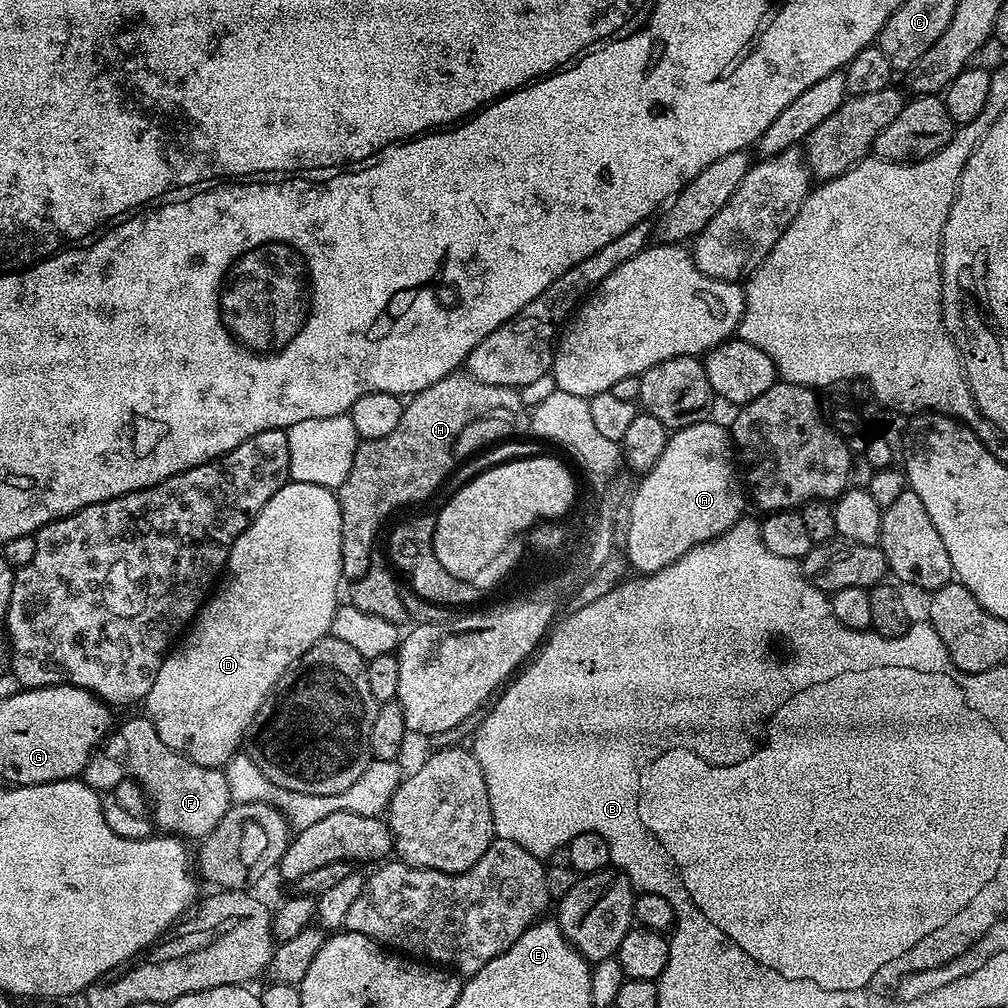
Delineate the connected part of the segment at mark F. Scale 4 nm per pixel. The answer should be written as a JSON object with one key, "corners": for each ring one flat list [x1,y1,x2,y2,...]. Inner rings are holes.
{"corners":[[140,714,118,728,103,741,99,750,93,752,82,773,84,783,97,790,112,790,125,777,131,778,150,793,151,819,161,833,181,838,209,836,233,803,223,771,198,766,193,760,170,750,170,746,158,738,158,730,154,730,147,715]]}

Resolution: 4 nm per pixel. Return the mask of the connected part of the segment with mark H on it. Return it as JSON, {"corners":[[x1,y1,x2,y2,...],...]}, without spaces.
{"corners":[[457,370,449,374,446,378,442,378,438,382,434,382,434,386,426,386,426,390,416,393,405,403,404,413,398,421,398,430,394,430,394,434,386,434,386,438,374,438,361,442,356,447,354,454,354,462,350,466,350,474,346,478,346,482,342,482,342,486,338,490,340,498,340,509,342,510,342,573,349,581,356,580,362,574,366,574,366,570,374,563,372,556,372,547,376,544,376,535,380,532,380,523,391,514,395,508,400,508,403,504,416,504,419,500,424,500,467,456,475,454,479,448,484,448,487,444,492,444,495,440,508,440,511,436,516,436,519,432,527,433,530,428,530,408,524,404,521,393,514,388,506,386,490,386,490,382,478,382,473,376,469,376,467,371]]}

